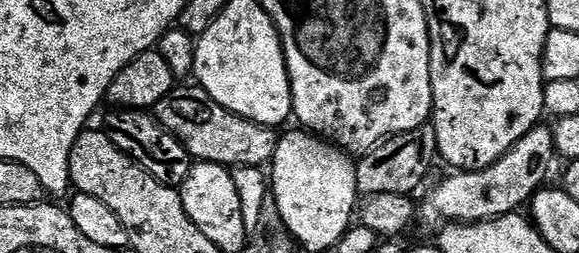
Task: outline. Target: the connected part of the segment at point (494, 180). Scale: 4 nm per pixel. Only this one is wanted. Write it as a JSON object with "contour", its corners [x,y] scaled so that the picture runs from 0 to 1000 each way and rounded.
{"contour":[[[931,490],[843,664],[779,684],[779,704],[767,708],[744,759],[743,830],[777,885],[846,877],[900,834],[938,747],[941,719],[936,715],[948,696],[955,640],[960,640],[957,534],[948,494]]]}

